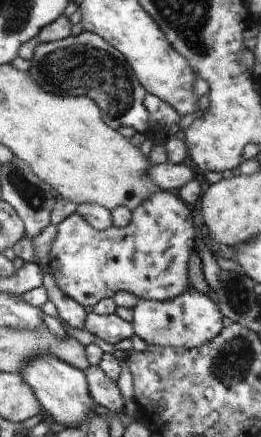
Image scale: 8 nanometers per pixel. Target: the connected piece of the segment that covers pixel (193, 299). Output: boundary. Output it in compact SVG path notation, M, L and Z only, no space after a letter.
M193 287L168 302L138 300L132 310L134 335L154 346L198 348L217 337L224 328L222 311L218 305L208 295L201 294Z

